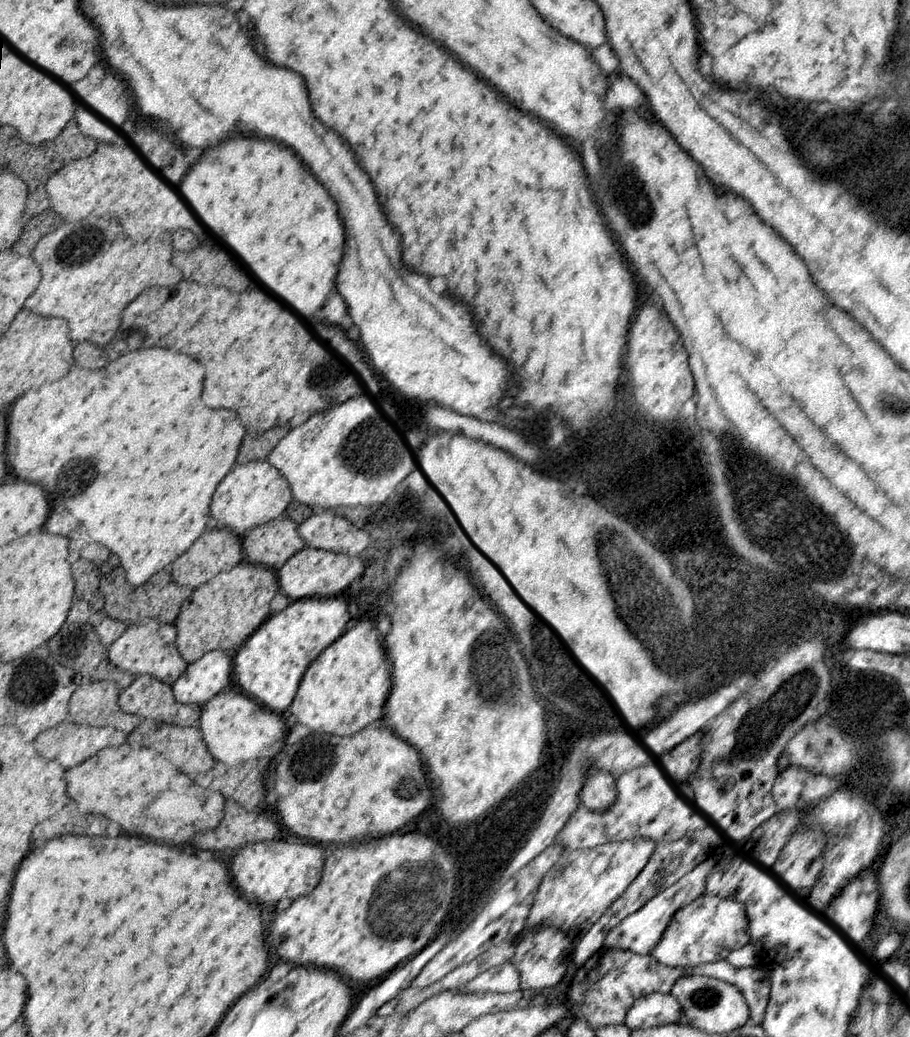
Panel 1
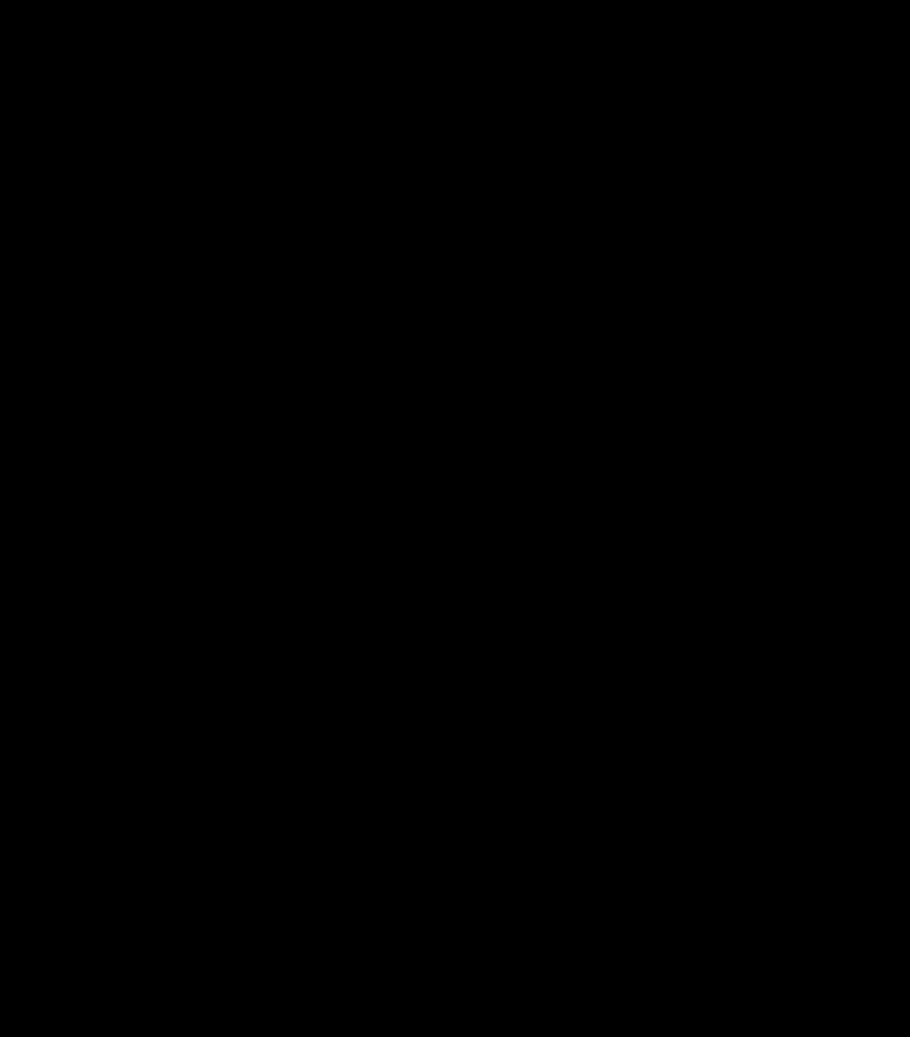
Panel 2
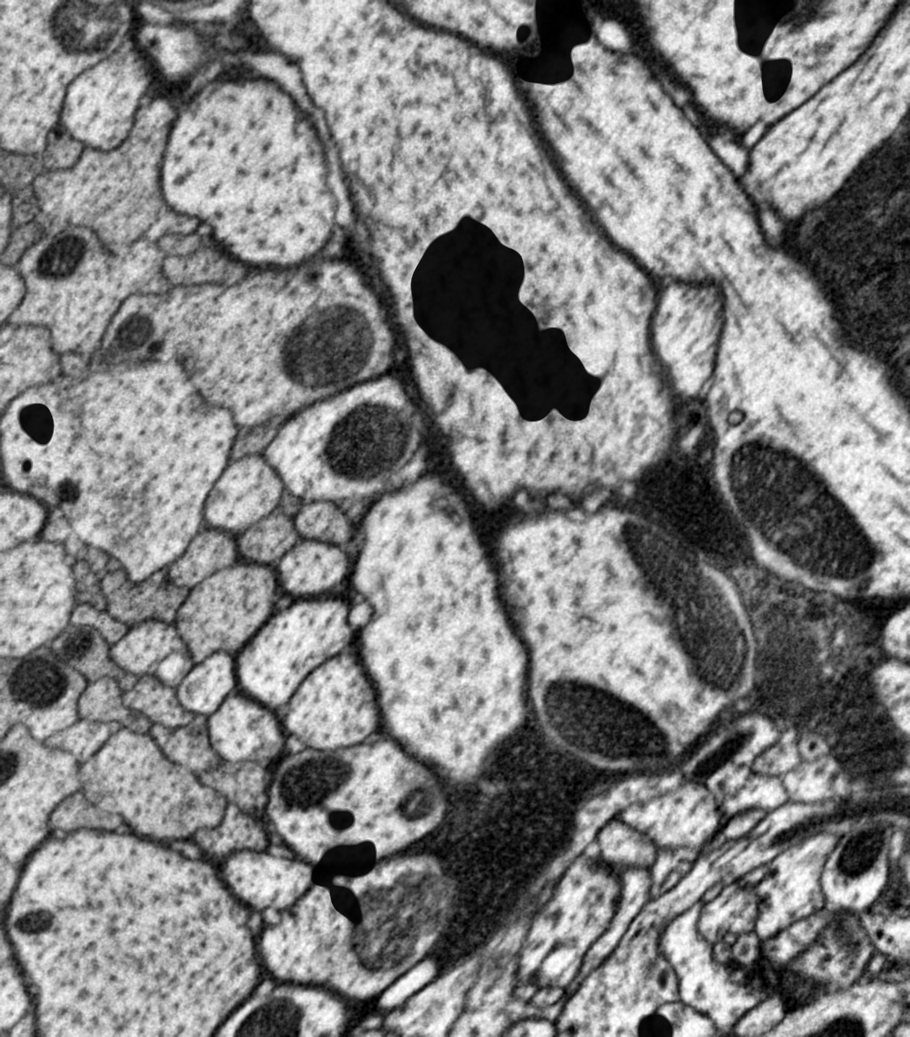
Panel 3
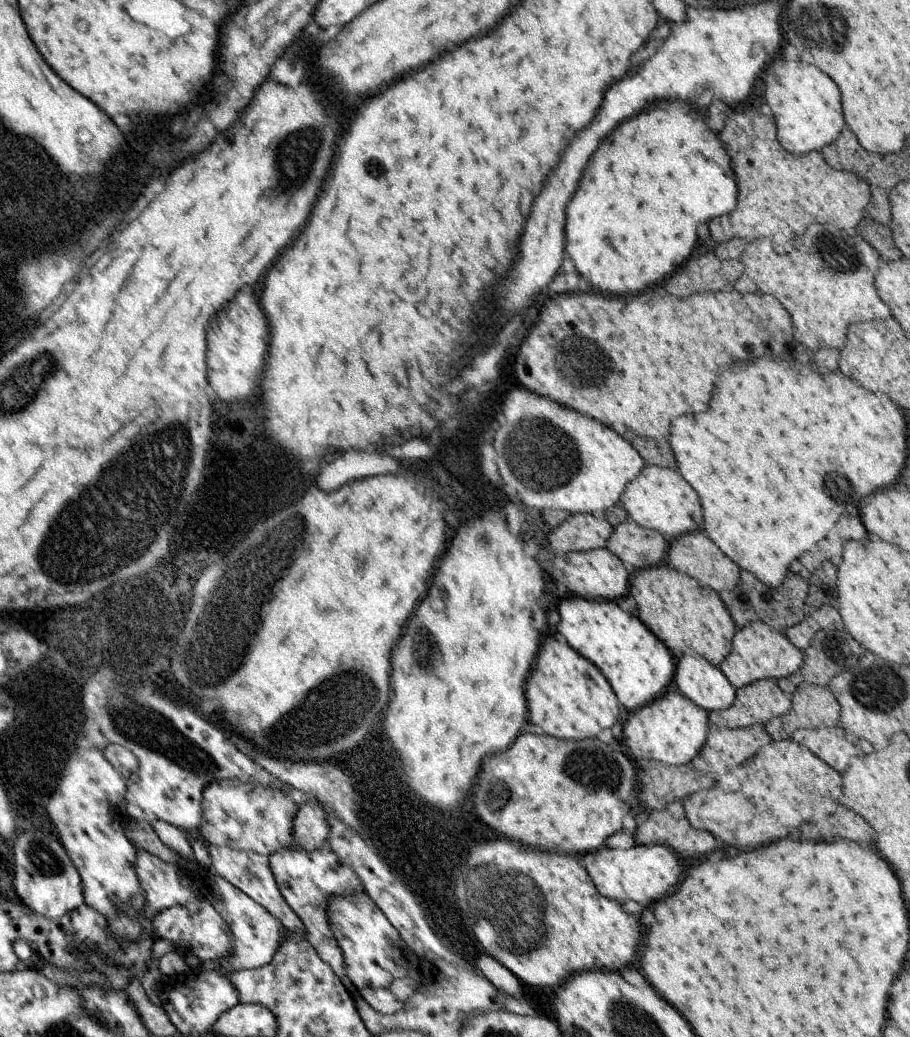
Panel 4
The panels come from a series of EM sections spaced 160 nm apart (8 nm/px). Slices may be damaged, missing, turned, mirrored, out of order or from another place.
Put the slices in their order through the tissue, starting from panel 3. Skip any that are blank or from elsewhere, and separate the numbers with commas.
3, 4, 1

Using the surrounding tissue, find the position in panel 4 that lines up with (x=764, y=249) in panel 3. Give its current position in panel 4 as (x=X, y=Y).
(x=141, y=254)

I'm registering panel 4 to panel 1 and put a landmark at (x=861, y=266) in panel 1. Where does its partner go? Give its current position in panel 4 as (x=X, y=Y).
(x=46, y=264)

